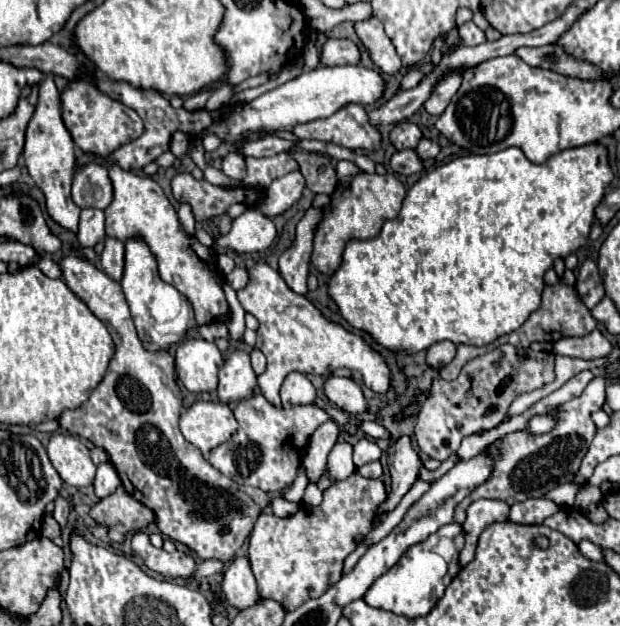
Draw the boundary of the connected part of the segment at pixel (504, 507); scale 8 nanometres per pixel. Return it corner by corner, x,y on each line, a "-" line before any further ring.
479,499
469,505
467,509
467,519
463,523
463,533
465,533
465,547
459,553
459,567
465,567
477,547
477,537
479,533
495,521
505,521
509,517
509,505
499,499

